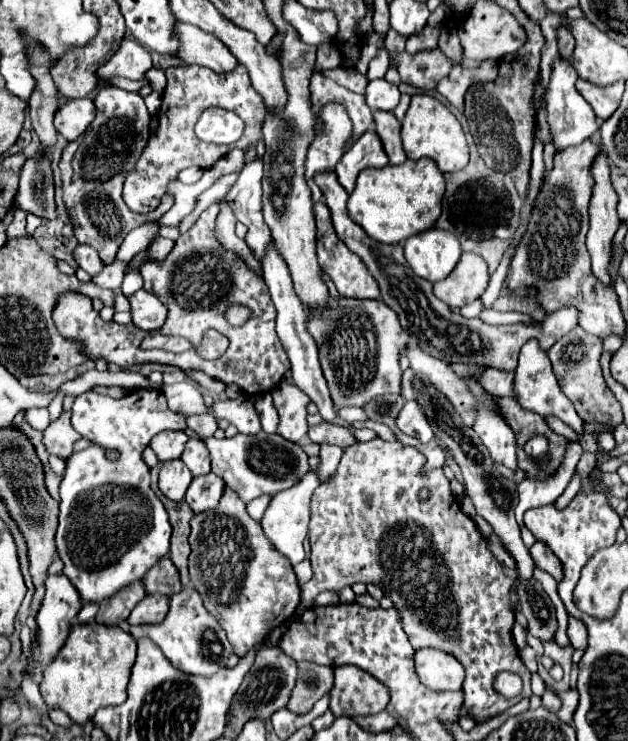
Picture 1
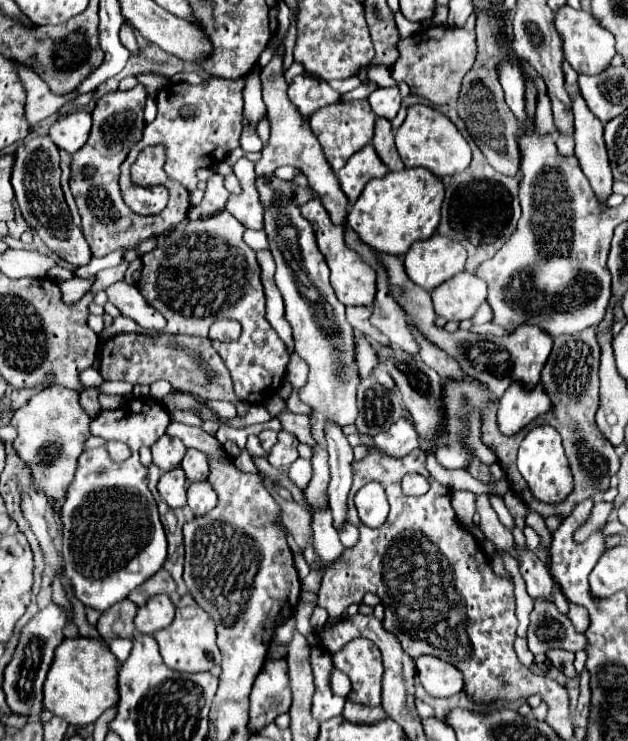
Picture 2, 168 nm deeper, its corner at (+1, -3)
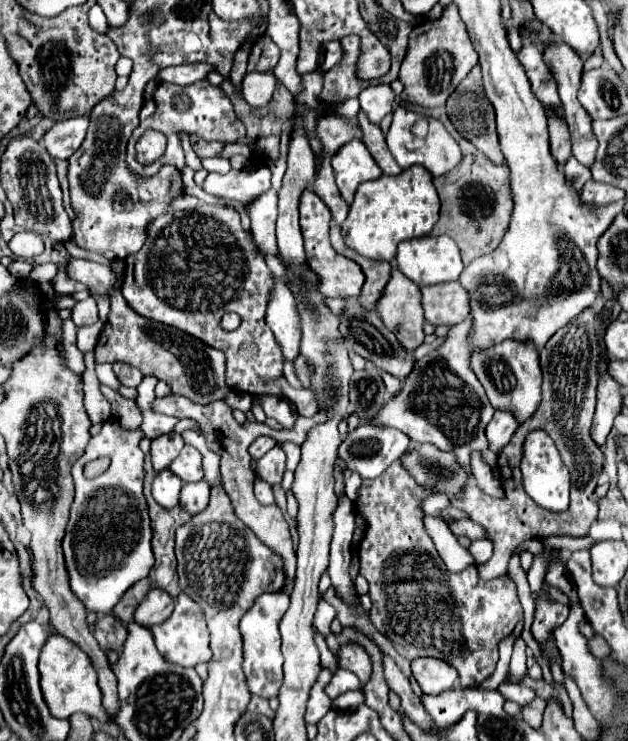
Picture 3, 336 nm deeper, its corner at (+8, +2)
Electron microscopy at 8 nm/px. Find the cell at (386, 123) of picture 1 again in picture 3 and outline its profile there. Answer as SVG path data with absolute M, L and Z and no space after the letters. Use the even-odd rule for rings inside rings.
M363 111L357 113L357 121L361 125L361 131L363 131L363 143L367 145L369 153L373 155L373 159L377 161L377 165L383 169L385 175L397 175L401 173L401 167L397 165L397 161L393 159L393 155L389 153L387 145L385 145L385 135L383 131L379 129L379 125L371 123Z

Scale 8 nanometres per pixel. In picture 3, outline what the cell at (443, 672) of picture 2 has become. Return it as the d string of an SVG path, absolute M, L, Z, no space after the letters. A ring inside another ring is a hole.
M419 657L411 663L411 671L413 671L413 677L417 679L417 683L421 685L423 693L427 693L427 695L439 695L439 693L451 689L457 679L457 671L441 659Z

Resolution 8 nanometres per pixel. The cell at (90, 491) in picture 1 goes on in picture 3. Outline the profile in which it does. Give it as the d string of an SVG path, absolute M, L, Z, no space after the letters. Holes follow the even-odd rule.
M109 417L101 425L101 433L97 437L91 437L85 453L81 459L73 465L73 479L75 479L75 499L71 505L71 517L67 523L67 533L63 537L63 553L65 553L65 567L71 581L71 591L77 595L77 599L85 605L87 611L95 613L111 613L121 595L139 579L145 579L155 563L153 557L153 531L151 531L151 519L147 513L147 501L143 495L143 451L139 449L139 441L145 439L145 433L137 429L123 429L119 419ZM97 457L109 457L111 465L109 469L95 477L87 479L83 475L83 467L87 461Z

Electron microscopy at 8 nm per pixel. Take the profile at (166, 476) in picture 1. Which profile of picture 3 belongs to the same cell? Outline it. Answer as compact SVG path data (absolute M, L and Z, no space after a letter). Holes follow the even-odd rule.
M163 469L161 473L157 473L157 477L153 481L153 497L161 507L171 509L179 503L181 487L183 487L183 483L179 481L179 477L173 471Z

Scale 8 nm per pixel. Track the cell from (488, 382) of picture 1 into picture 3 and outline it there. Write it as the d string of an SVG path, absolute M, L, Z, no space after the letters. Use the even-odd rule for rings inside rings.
M395 265L393 277L385 287L385 297L381 297L381 303L377 303L377 311L405 349L415 351L419 345L423 345L425 317L421 307L421 291Z

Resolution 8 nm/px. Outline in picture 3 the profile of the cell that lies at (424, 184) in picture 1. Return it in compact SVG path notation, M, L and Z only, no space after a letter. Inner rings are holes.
M413 165L399 175L381 175L357 187L355 201L351 203L349 215L343 223L343 239L359 255L393 261L401 241L429 235L437 219L439 197L433 185L433 177L425 167Z

